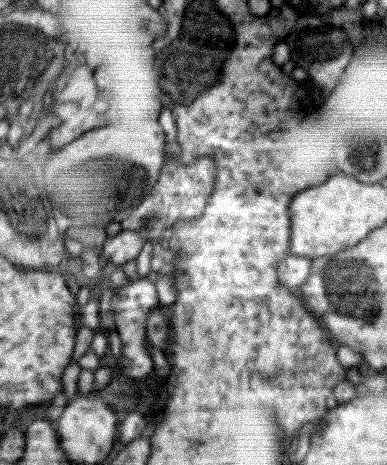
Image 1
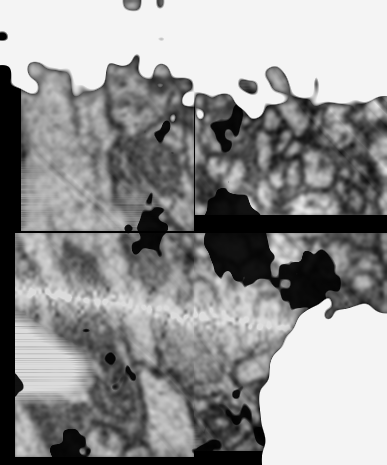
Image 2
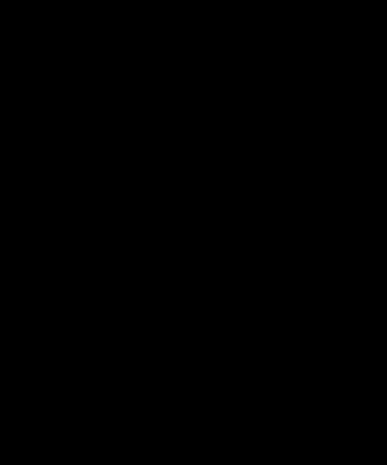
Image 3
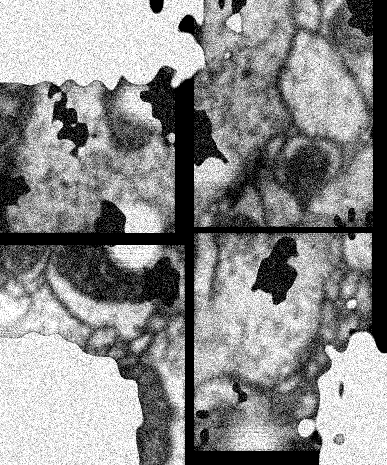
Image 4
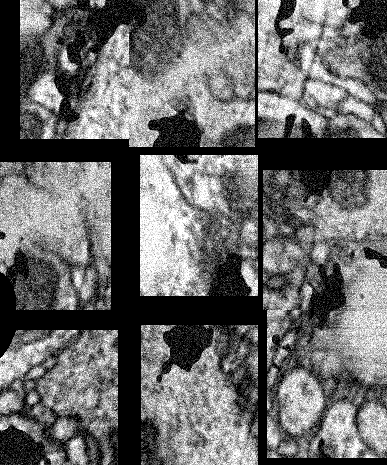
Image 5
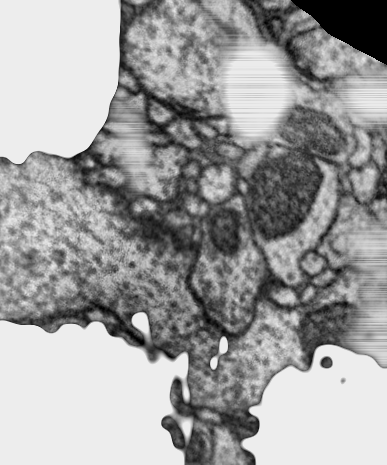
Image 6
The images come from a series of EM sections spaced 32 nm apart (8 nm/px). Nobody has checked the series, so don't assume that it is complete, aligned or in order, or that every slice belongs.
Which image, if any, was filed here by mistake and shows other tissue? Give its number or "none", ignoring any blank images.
2

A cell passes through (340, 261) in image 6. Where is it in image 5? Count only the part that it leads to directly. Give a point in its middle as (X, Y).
(265, 68)

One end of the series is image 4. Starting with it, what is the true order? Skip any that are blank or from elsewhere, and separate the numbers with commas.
4, 1, 6, 5

